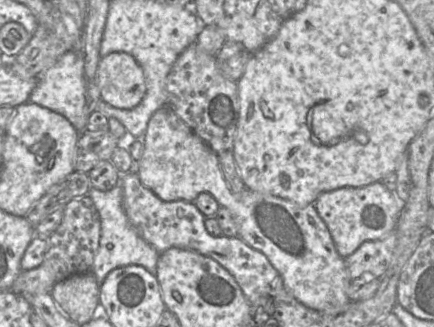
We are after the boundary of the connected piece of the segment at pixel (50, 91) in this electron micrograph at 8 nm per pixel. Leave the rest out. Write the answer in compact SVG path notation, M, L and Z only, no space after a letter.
M82 51L66 52L52 67L40 72L36 78L37 83L30 94L29 102L64 116L79 133L85 131L89 119L86 107L88 80L84 74Z

